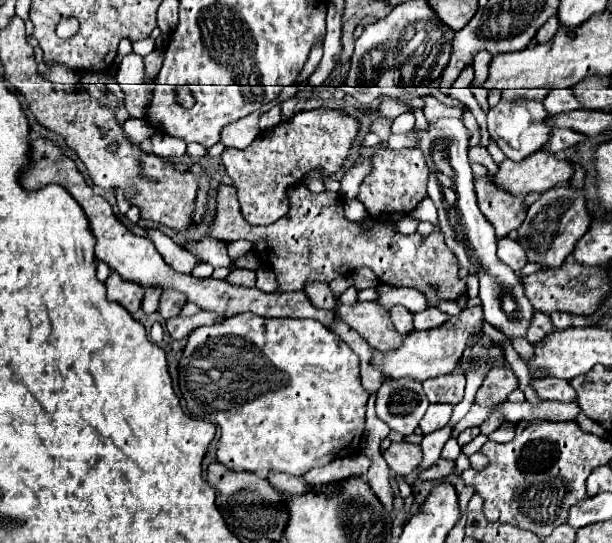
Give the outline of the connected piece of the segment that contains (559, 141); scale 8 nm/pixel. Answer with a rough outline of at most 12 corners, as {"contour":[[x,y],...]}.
{"contour":[[555,128],[543,150],[561,152],[587,136],[571,128]]}

